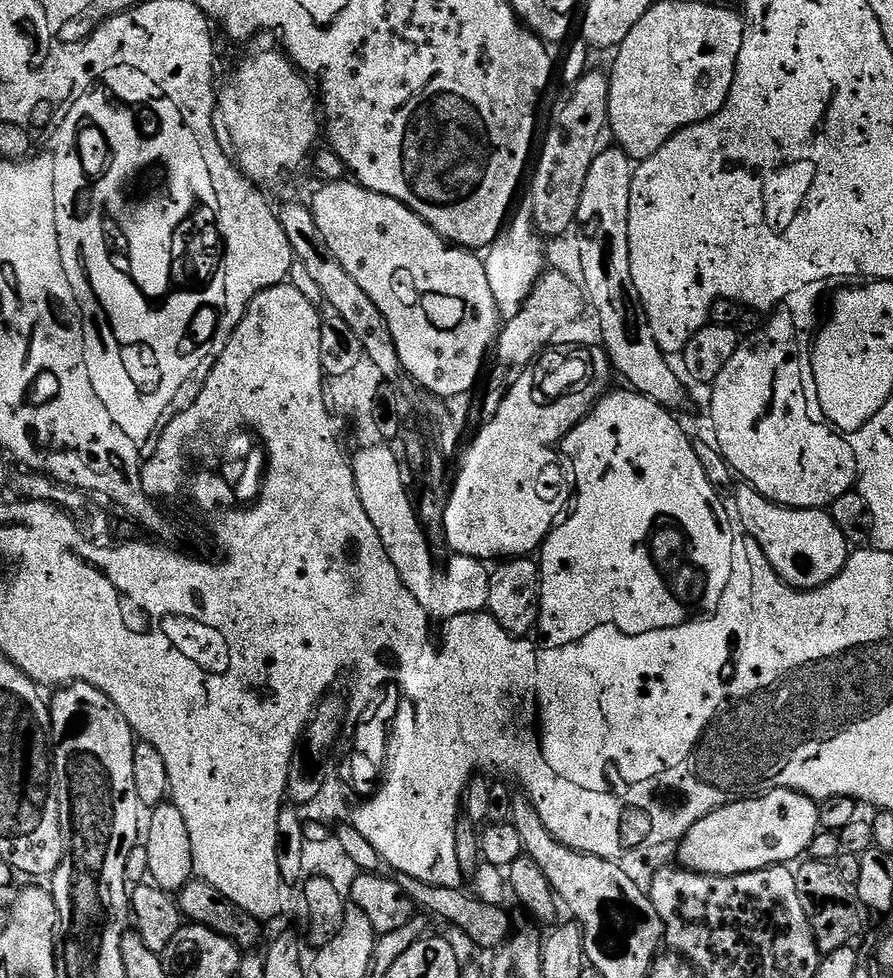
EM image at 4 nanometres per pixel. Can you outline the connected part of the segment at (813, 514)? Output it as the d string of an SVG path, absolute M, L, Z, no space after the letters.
M741 483L735 489L739 523L757 540L770 566L791 588L823 588L846 566L850 555L848 539L838 530L831 511L819 508L784 508L767 500L758 490Z

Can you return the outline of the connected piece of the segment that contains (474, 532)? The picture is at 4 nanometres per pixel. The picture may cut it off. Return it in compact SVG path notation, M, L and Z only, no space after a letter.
M603 347L548 350L531 367L521 371L517 384L509 390L498 414L479 429L480 433L468 445L465 443L459 453L460 469L456 472L456 481L451 481L444 504L446 538L455 555L472 556L485 562L526 556L527 550L547 532L548 524L563 506L566 495L564 475L551 464L550 454L543 449L543 444L575 424L600 392L613 387L612 376L612 361Z

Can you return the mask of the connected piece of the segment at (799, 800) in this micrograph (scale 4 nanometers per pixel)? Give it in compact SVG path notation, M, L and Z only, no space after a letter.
M774 790L722 806L692 827L679 841L679 867L699 876L741 876L763 868L788 866L811 849L820 827L820 804L794 790Z

